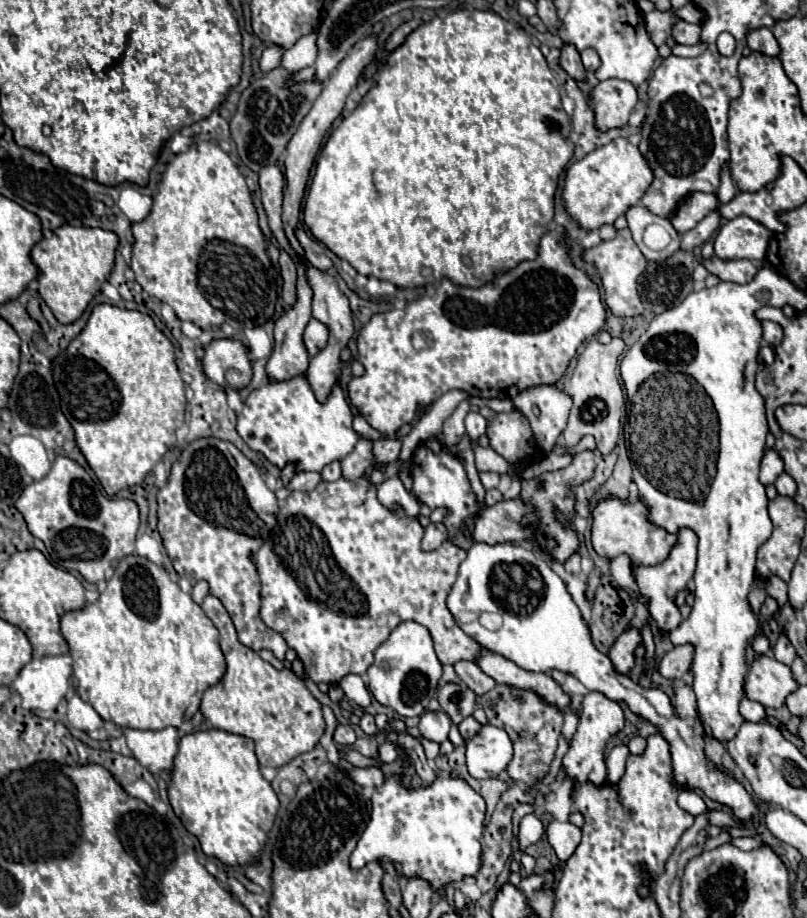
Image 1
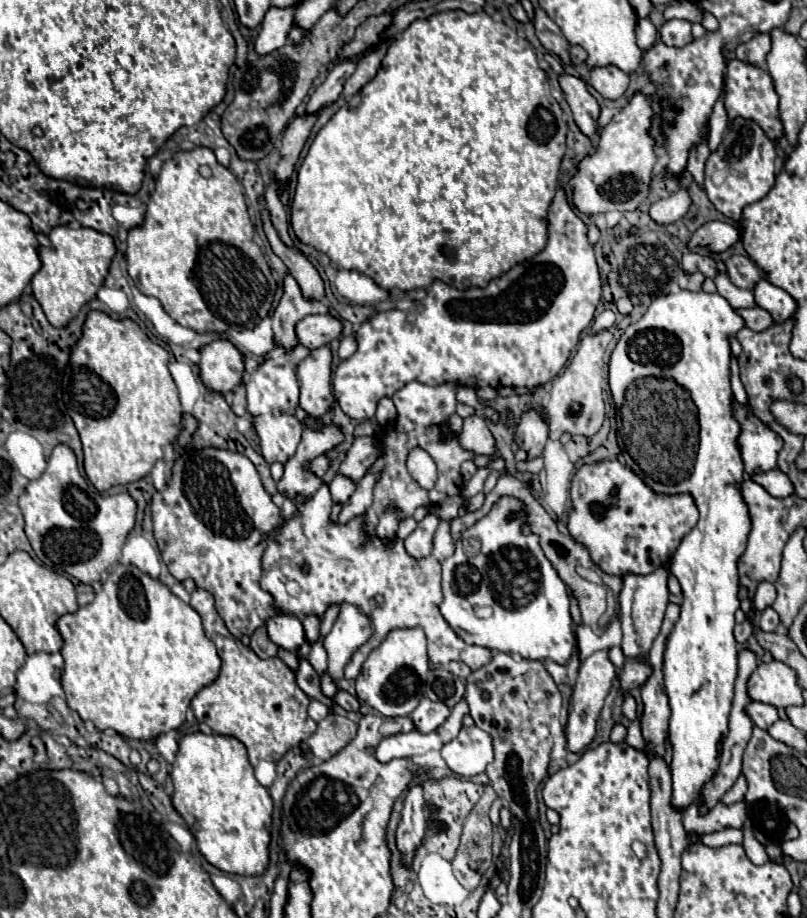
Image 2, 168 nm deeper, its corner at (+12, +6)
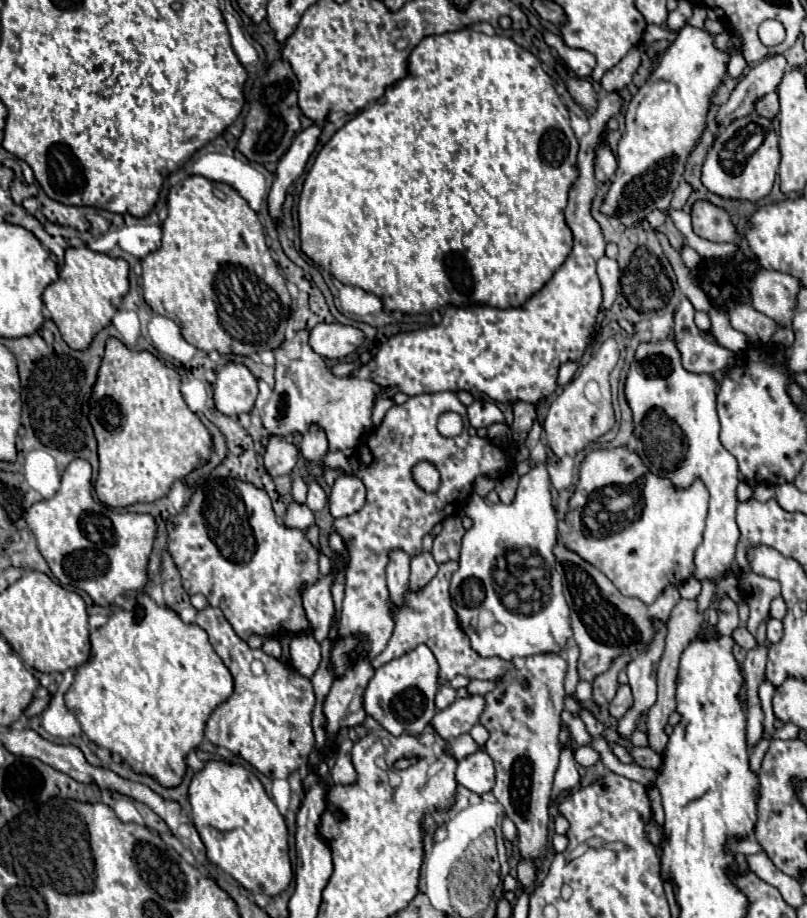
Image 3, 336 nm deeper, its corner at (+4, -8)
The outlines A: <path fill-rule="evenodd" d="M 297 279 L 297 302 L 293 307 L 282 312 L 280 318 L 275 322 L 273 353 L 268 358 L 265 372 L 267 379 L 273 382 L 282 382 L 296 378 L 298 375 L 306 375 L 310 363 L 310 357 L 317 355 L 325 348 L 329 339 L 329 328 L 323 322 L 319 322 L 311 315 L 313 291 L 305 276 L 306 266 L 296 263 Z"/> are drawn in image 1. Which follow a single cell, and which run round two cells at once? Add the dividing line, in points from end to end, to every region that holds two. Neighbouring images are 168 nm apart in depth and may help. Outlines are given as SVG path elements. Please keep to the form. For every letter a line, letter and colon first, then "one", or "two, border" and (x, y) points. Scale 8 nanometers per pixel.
A: two, border (311, 316), (302, 334), (305, 351), (309, 357)

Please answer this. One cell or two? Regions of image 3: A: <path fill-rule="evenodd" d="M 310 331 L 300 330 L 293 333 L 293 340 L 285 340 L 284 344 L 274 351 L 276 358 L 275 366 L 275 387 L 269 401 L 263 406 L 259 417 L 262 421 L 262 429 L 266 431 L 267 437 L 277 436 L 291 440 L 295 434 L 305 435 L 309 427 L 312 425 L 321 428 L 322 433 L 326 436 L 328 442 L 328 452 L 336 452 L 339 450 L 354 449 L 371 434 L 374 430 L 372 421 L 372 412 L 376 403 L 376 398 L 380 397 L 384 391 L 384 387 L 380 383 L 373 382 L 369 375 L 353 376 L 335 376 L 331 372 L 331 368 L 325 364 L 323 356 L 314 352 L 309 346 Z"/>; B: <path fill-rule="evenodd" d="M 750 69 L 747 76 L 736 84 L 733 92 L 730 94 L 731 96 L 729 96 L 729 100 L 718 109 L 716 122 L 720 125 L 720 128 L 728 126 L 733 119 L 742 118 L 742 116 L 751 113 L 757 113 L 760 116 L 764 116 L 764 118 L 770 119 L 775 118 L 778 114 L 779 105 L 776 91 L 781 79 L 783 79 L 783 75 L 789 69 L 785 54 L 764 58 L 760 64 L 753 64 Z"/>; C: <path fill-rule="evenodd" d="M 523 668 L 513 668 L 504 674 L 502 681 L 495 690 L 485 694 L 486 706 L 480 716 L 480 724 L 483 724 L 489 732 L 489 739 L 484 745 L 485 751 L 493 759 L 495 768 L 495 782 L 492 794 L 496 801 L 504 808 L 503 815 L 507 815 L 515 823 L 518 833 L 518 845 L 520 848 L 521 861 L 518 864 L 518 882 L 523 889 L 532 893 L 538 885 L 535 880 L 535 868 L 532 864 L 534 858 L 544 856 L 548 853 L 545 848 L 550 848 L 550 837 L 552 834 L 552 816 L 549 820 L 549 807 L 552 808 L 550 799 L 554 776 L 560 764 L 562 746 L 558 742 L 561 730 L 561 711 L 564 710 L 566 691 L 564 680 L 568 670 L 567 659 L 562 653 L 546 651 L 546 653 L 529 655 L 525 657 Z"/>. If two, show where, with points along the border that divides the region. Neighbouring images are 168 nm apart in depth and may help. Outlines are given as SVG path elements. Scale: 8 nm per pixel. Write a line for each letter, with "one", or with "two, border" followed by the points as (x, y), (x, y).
A: one
B: two, border (775, 93), (769, 92), (761, 97), (755, 103), (754, 112)
C: one

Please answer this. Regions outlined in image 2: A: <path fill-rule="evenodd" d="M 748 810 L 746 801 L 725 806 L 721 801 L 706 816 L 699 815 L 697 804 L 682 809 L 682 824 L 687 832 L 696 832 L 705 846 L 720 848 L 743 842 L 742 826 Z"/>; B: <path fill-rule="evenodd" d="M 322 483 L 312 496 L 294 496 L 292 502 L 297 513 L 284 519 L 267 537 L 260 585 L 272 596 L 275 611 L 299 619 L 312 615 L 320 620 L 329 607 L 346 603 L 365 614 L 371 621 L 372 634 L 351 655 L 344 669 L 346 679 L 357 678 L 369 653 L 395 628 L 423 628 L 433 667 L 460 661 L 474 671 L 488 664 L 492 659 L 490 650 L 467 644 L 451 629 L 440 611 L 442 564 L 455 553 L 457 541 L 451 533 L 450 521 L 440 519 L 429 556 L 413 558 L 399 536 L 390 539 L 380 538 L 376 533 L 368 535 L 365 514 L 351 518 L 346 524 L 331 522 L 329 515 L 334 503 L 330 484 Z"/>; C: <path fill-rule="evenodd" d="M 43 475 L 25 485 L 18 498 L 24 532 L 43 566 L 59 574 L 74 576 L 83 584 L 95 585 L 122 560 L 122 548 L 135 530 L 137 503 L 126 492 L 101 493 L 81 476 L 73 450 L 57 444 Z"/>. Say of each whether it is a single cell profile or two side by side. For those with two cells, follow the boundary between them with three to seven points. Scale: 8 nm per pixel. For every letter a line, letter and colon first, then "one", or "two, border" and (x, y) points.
A: two, border (741, 828), (722, 827), (715, 831), (703, 833), (699, 838)
B: one
C: one

